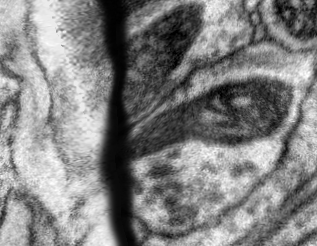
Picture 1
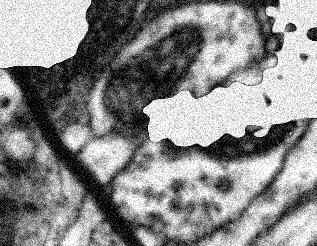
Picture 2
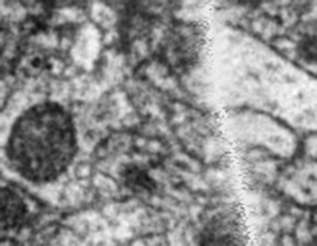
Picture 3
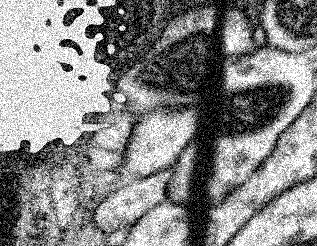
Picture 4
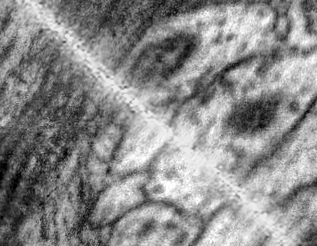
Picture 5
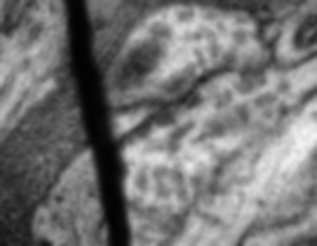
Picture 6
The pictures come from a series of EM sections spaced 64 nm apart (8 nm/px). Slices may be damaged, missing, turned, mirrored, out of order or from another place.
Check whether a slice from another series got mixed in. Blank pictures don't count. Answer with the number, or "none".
3

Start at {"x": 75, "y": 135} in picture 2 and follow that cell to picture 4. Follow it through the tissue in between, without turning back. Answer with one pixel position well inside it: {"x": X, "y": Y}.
{"x": 109, "y": 136}

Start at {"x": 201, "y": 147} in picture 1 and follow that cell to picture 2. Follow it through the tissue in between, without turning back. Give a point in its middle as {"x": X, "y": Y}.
{"x": 197, "y": 172}

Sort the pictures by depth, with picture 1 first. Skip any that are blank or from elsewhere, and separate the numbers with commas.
1, 2, 4, 5, 6

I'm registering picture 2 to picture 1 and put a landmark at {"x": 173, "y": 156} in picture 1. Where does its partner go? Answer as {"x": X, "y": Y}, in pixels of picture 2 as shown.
{"x": 186, "y": 169}

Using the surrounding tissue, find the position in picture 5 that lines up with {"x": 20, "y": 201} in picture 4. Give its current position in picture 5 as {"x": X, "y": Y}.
{"x": 24, "y": 208}

